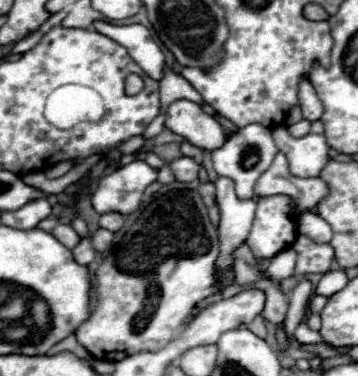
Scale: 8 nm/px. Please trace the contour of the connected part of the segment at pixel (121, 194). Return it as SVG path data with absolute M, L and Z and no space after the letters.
M133 160L131 164L125 164L107 174L99 182L97 190L91 196L91 204L99 214L117 212L129 216L139 210L145 188L155 180L155 168L151 168L145 160Z

